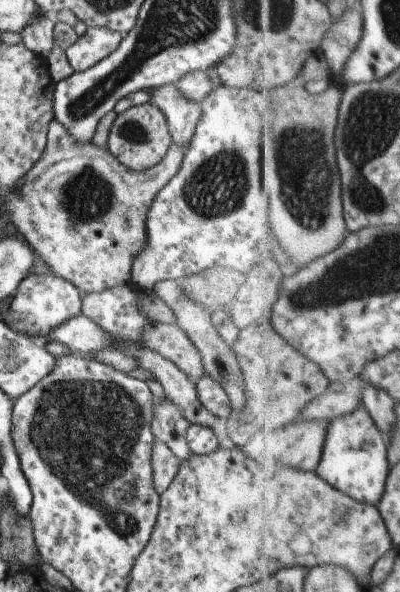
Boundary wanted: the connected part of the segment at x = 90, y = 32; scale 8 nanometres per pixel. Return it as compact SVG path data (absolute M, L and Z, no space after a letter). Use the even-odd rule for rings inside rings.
M88 27L85 35L66 49L66 56L75 72L84 72L105 56L113 53L121 43L116 30Z

